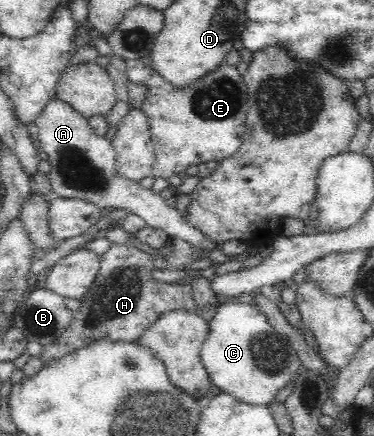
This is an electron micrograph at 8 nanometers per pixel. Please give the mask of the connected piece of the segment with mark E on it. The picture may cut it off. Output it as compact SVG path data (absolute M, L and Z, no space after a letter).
M224 61L215 72L209 72L187 88L175 88L158 74L151 75L146 83L147 98L141 109L147 119L150 142L154 144L155 158L151 175L155 178L167 179L187 170L189 166L198 166L210 160L221 161L239 150L246 134L248 99L247 85L236 67Z

